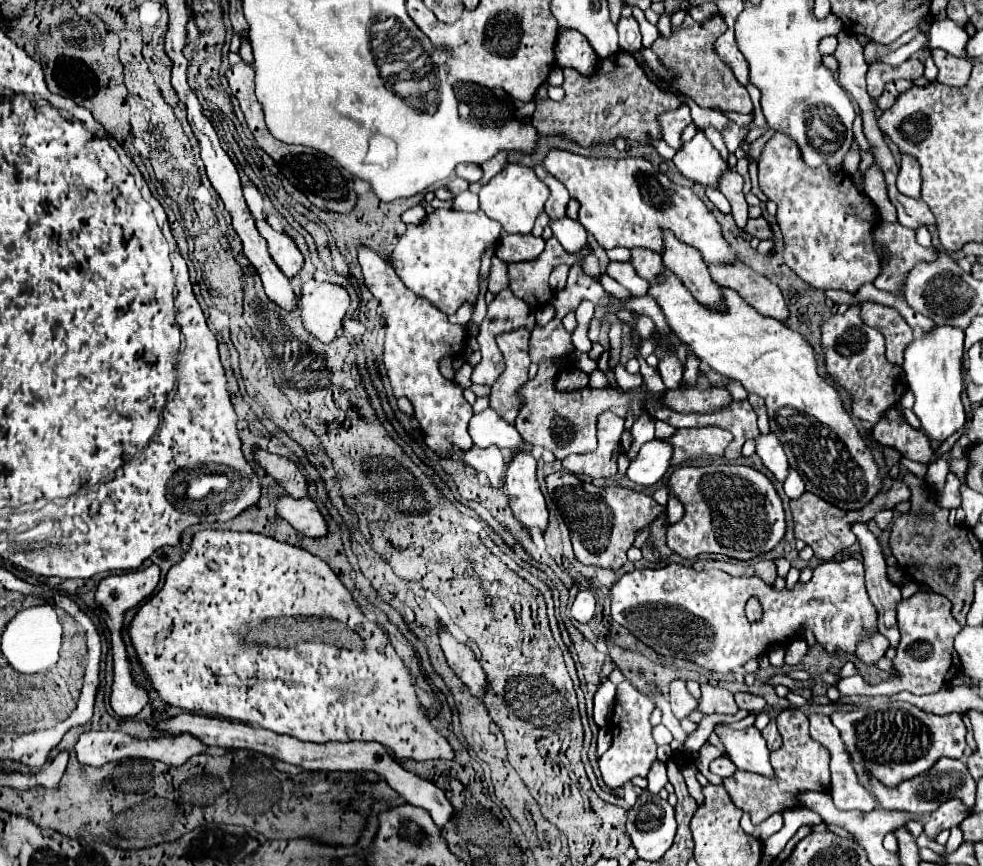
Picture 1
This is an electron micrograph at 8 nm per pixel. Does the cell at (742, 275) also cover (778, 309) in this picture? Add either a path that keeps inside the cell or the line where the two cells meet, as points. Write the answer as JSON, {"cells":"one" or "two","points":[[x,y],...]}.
{"cells":"one","points":[[761,294]]}

